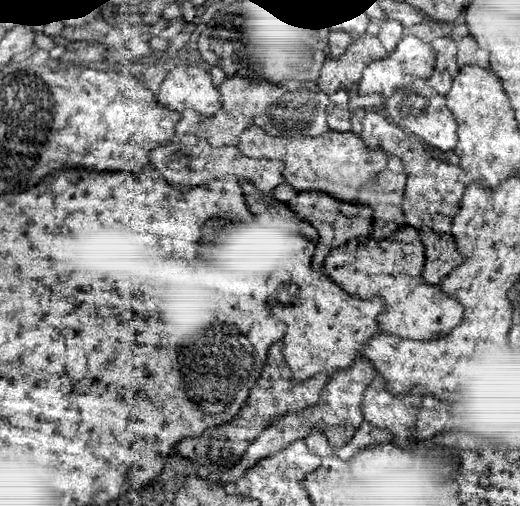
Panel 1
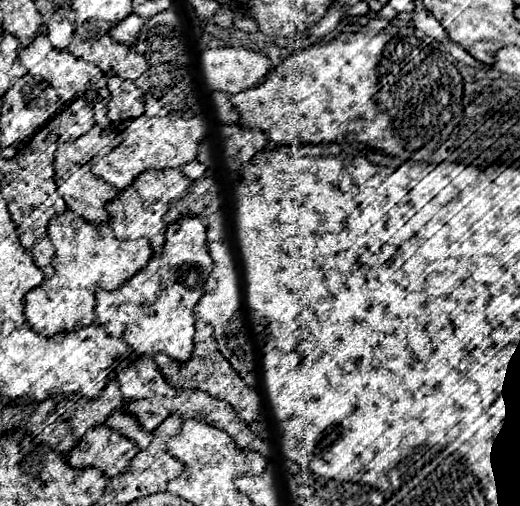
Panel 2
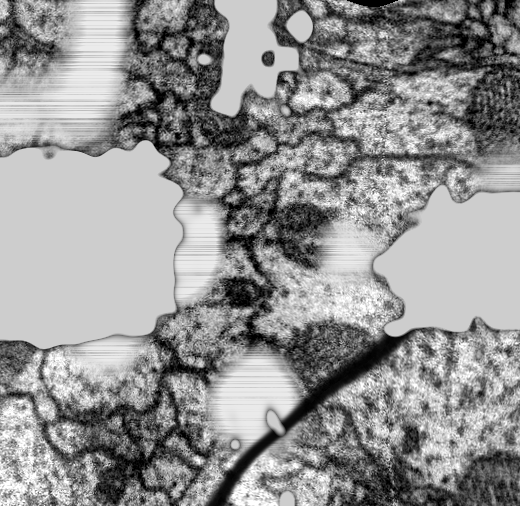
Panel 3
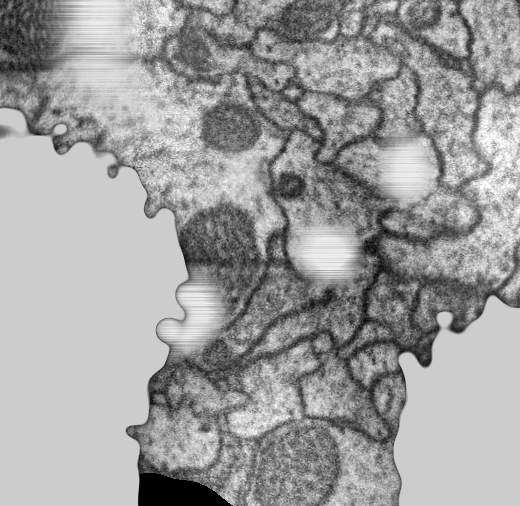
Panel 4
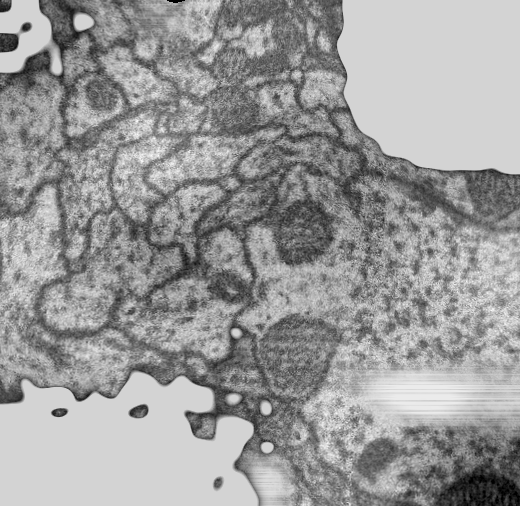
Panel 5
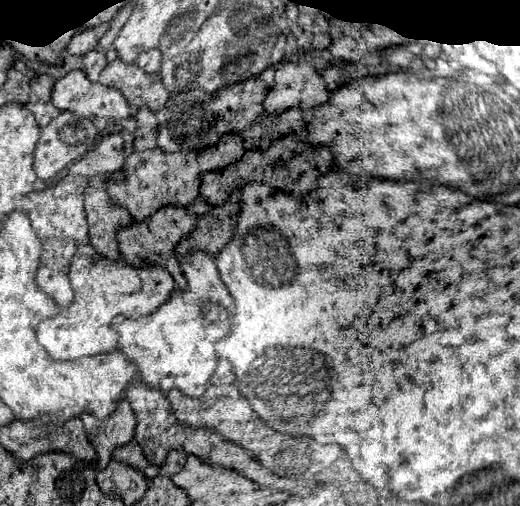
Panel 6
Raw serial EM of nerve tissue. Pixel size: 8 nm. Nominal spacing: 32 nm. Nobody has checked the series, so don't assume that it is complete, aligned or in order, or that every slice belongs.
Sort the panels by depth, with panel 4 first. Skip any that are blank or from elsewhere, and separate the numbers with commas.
4, 1, 6, 3, 2, 5

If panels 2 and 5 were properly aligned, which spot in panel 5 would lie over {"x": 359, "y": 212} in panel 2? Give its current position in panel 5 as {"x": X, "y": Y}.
{"x": 429, "y": 256}

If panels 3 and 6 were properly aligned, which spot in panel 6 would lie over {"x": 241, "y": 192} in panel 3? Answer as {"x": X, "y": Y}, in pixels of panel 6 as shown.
{"x": 206, "y": 203}

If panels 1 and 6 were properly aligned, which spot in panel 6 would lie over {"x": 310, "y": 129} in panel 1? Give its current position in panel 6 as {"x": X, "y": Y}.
{"x": 172, "y": 141}

